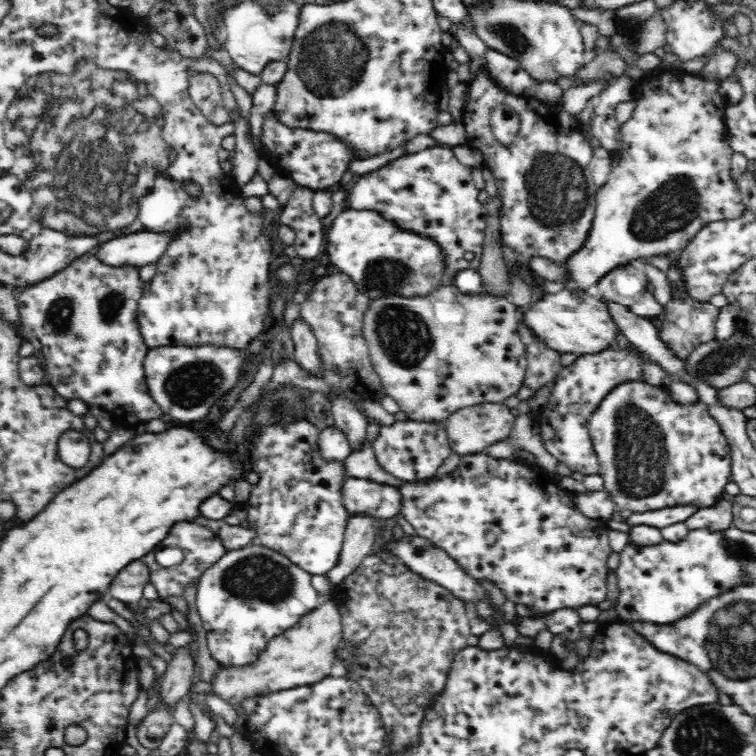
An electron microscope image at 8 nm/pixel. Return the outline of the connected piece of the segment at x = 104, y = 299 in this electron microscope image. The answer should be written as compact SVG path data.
M92 249L77 255L68 266L56 271L40 282L27 287L14 287L24 337L31 340L36 337L42 345L44 355L44 386L52 385L55 391L65 399L85 401L87 405L102 406L116 418L126 418L128 422L145 424L162 416L162 408L152 398L144 375L144 361L149 351L140 333L138 322L139 301L143 296L145 283L138 274L139 266L124 264L113 267L98 257L98 251Z

